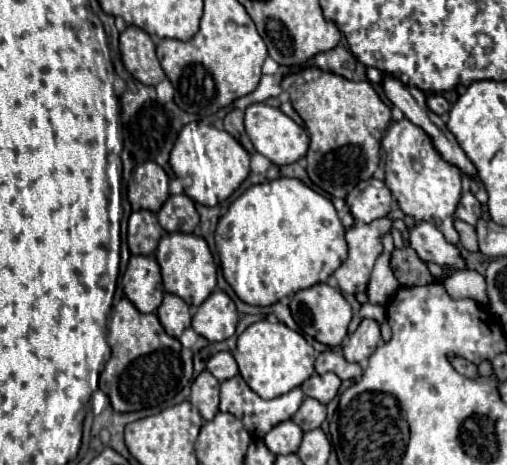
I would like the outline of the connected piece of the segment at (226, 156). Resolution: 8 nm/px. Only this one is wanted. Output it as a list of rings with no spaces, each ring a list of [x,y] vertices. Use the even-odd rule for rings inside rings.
[[[191,122],[183,126],[171,150],[169,164],[175,176],[191,180],[185,184],[185,194],[203,206],[217,206],[219,202],[225,202],[249,174],[247,150],[225,130],[217,130],[215,126],[203,122]]]

